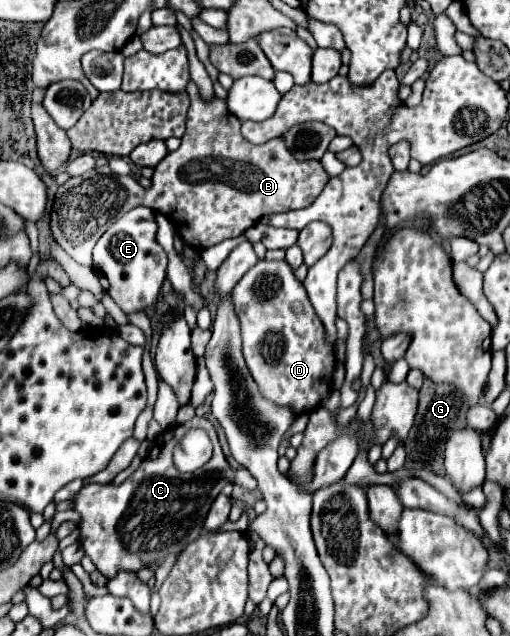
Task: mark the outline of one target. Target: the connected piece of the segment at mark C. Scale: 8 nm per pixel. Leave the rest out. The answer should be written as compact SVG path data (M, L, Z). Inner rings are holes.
M194 417L184 426L177 425L172 431L164 431L142 465L124 483L90 483L80 489L72 507L72 511L80 513L80 545L106 579L116 577L120 571L138 571L140 567L156 569L168 555L182 551L188 543L200 537L212 501L218 497L222 487L232 481L240 481L248 491L256 489L256 479L248 469L234 471L228 465L212 423L204 417ZM190 427L204 429L214 443L212 459L200 469L200 487L198 473L182 475L172 463L172 451Z

